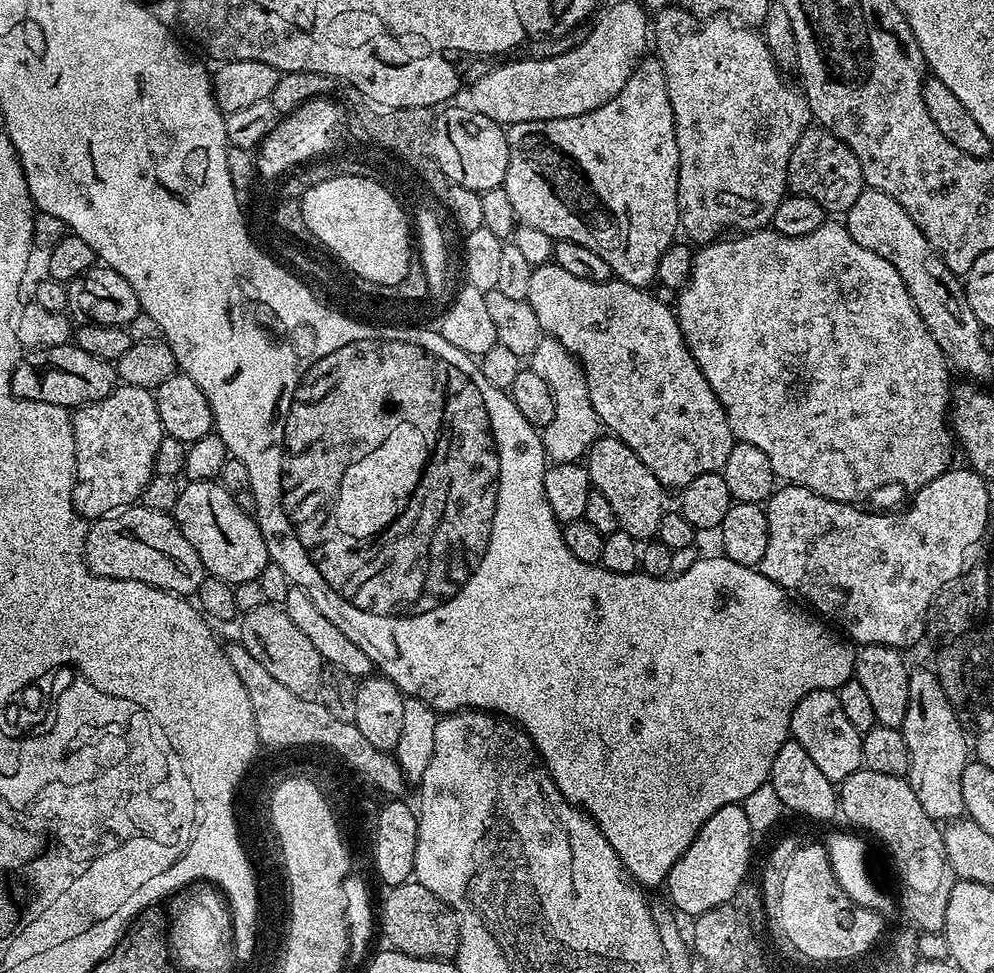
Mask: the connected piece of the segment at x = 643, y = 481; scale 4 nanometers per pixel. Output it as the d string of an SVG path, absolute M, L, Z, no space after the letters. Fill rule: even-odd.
M604 434L589 448L586 467L593 489L602 493L610 501L614 514L618 514L619 529L638 542L651 541L656 536L666 511L666 490L658 482L658 478L654 478L654 474L646 470L642 458L638 458L638 454L634 454L634 450L626 446L626 442L611 434Z

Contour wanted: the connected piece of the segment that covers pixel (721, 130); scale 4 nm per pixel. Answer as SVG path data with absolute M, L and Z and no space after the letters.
M687 7L664 8L654 16L654 48L655 44L655 55L668 79L676 127L678 210L683 235L685 232L693 245L703 246L731 233L731 228L737 228L740 234L767 229L774 210L789 191L790 154L813 123L808 99L799 87L791 88L784 81L785 73L776 65L763 35L727 15L699 20Z

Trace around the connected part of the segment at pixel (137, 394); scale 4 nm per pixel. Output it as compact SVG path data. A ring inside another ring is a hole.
M121 383L106 398L90 402L85 408L72 412L72 429L76 447L76 487L72 505L85 521L115 514L139 501L146 482L154 475L154 454L158 454L158 442L164 437L162 418L158 418L156 397L151 391Z

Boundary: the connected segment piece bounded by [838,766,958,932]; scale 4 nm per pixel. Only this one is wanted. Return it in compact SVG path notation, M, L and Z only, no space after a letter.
M862 766L838 785L838 808L853 824L853 829L877 836L888 847L900 875L898 904L908 908L911 923L920 932L943 932L946 902L950 902L950 890L958 878L946 858L941 825L922 810L922 802L918 802L918 794L914 794L907 779L878 774L878 770Z

